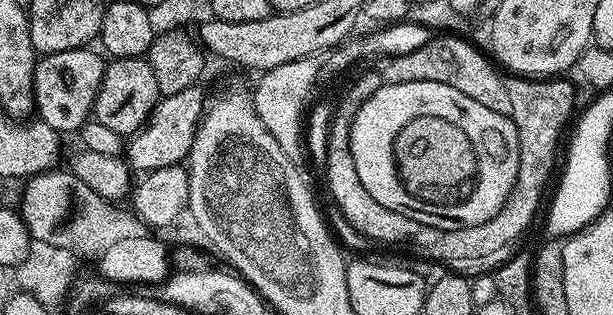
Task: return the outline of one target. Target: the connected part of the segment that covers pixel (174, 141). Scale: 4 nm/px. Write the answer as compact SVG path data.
M197 84L182 88L182 92L163 95L156 103L144 127L127 139L126 161L133 171L147 172L167 166L179 166L187 159L206 109L202 87L203 85Z

